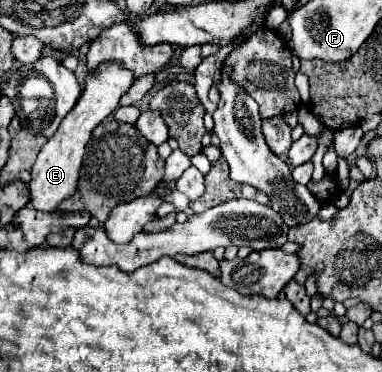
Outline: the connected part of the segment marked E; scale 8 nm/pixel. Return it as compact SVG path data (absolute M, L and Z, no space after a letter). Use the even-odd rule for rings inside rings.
M101 62L93 72L85 76L85 88L73 106L73 110L63 118L57 132L47 140L47 144L37 154L33 172L31 172L31 206L43 212L57 210L59 202L69 198L77 188L79 168L85 154L85 144L91 138L91 132L119 106L119 98L129 90L129 86L135 82L135 76L129 68L125 68L121 62Z

